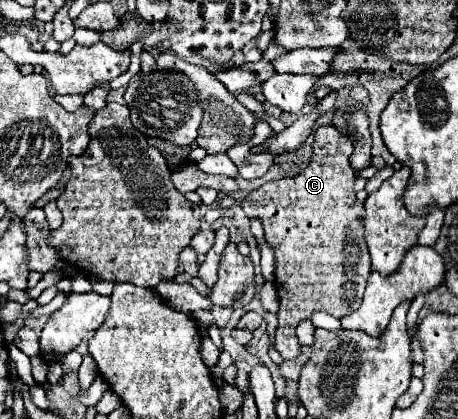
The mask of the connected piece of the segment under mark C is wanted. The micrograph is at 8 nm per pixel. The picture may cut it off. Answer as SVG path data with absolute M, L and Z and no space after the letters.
M321 125L315 131L313 153L305 165L301 165L295 173L285 173L281 179L267 181L241 201L241 207L247 217L261 217L265 239L275 253L275 287L281 303L277 311L279 327L275 333L275 349L285 359L295 357L299 353L295 327L301 319L309 319L311 313L317 309L329 311L339 319L347 315L347 311L357 309L363 299L367 275L371 271L371 257L363 239L361 217L365 209L355 201L355 171L349 165L351 151L353 143L347 135L337 131L333 125Z

